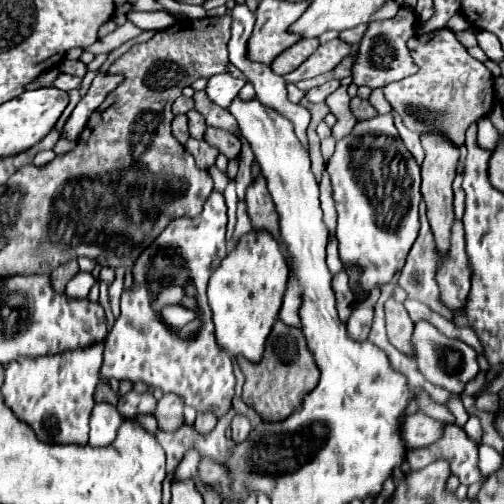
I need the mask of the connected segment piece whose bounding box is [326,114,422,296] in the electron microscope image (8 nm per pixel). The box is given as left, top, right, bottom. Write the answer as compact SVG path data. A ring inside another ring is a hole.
M378 114L376 118L356 122L354 132L344 140L336 142L336 150L326 164L326 170L332 180L332 198L336 206L336 238L340 242L340 260L344 266L360 268L360 292L364 296L370 294L372 288L382 288L388 284L396 272L404 268L406 256L418 236L418 204L420 196L420 166L412 160L412 156L404 156L404 172L394 172L396 176L382 176L382 164L370 164L370 168L356 166L352 158L352 150L358 146L358 138L362 136L386 136L398 140L398 130L394 126L392 114ZM388 184L388 186L384 186ZM378 194L378 196L374 196ZM380 194L406 194L406 196L380 196Z

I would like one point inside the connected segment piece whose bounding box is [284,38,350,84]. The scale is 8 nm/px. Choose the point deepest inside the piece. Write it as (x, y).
(328, 55)

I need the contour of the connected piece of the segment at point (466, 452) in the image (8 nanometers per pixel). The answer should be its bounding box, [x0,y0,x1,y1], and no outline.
[408,424,484,486]

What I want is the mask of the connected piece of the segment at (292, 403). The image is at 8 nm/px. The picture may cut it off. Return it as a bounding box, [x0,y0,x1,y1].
[238,320,320,422]

